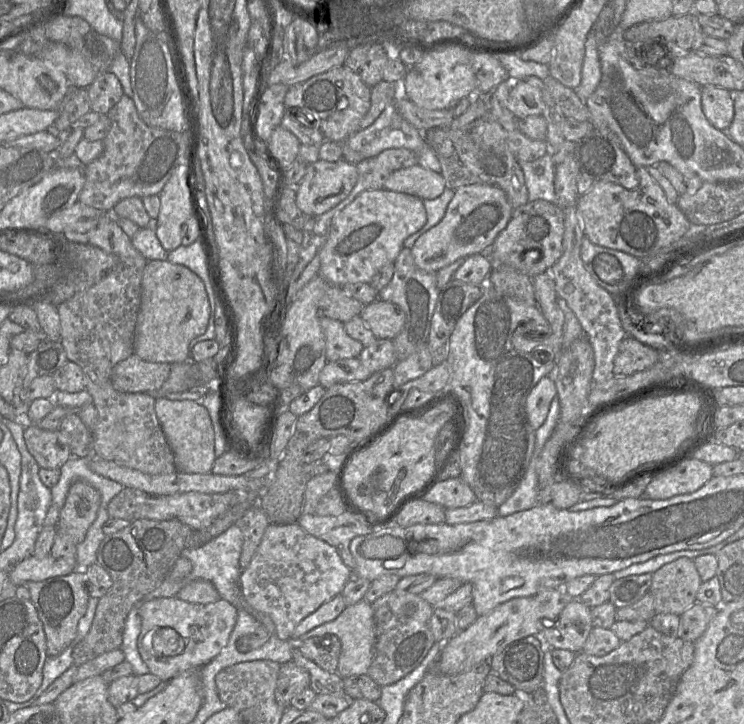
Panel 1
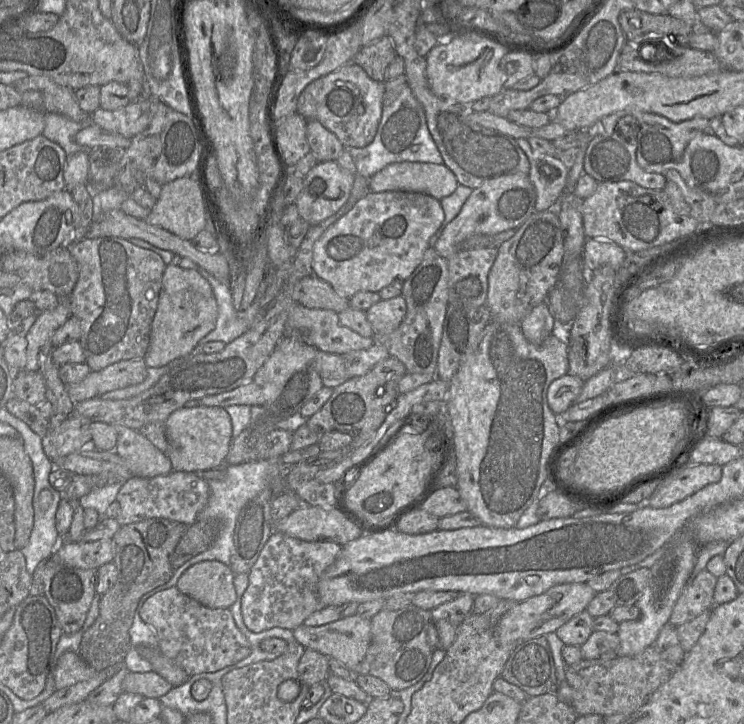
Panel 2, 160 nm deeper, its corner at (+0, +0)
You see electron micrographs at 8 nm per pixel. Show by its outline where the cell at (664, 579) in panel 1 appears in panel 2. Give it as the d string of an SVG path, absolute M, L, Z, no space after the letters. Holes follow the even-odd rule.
M707 569L690 580L673 607L669 623L678 627L712 609L715 606L713 596L717 580L718 577Z

